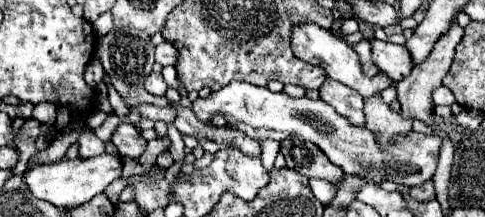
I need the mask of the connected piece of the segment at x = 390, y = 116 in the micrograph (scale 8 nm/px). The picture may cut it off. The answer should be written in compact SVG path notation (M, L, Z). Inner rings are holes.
M379 94L375 98L365 98L365 126L375 134L377 142L383 146L381 150L389 150L387 146L395 136L407 136L411 132L411 120L395 114Z

